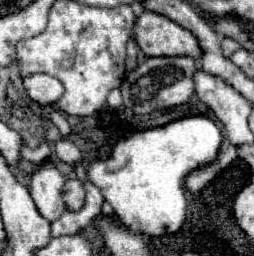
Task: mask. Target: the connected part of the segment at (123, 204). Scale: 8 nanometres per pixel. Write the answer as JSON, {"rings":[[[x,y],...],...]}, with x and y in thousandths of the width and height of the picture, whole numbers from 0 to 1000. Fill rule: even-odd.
{"rings":[[[783,449],[571,512],[469,508],[488,527],[453,555],[437,613],[350,637],[350,707],[398,738],[413,785],[508,902],[594,926],[705,902],[736,824],[728,691],[854,613],[878,543],[862,496],[823,457]]]}

